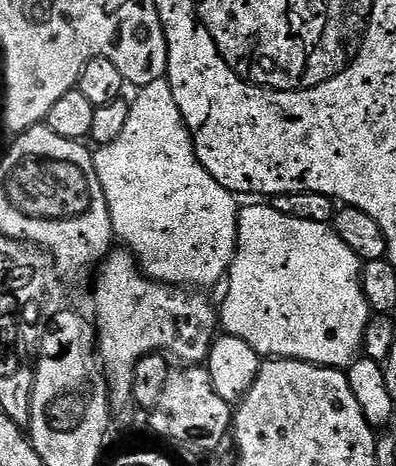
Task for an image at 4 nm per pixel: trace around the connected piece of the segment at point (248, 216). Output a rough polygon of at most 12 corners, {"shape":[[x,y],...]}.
{"shape":[[239,211],[222,329],[347,368],[373,311],[326,222]]}

